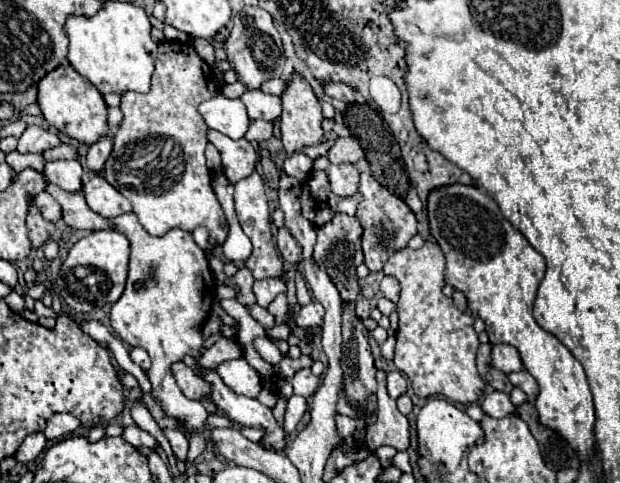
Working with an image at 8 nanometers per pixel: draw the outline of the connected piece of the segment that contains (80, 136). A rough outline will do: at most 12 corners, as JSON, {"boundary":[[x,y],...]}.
{"boundary":[[72,66],[38,80],[38,106],[62,134],[108,134],[102,94]]}

